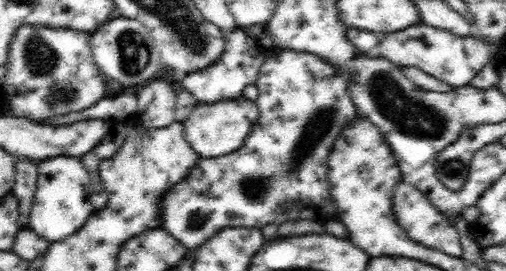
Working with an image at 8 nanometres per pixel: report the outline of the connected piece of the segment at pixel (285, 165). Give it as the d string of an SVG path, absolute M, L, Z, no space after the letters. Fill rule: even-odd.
M281 49L279 54L263 62L255 85L258 97L254 103L259 109L259 120L247 134L243 146L225 156L202 157L186 182L163 193L162 228L190 251L223 228L260 228L265 224L280 225L301 219L321 222L337 215L337 206L328 189L327 160L341 127L359 117L347 92L348 78L334 72L314 54Z

